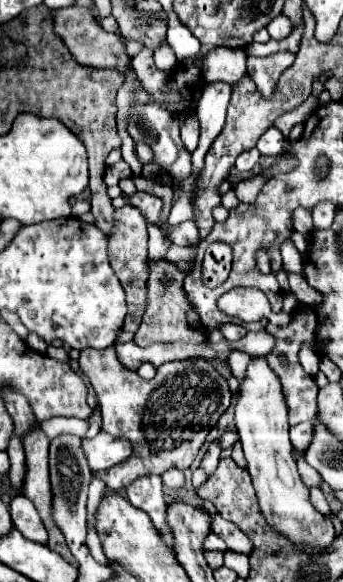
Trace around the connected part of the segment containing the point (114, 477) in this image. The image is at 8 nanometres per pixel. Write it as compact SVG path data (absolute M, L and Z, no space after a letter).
M113 347L103 351L85 349L79 367L89 377L103 415L101 429L131 441L135 453L107 471L93 473L105 481L107 489L123 491L131 481L149 473L165 473L171 467L185 471L195 461L209 429L217 423L231 403L227 379L221 377L205 359L171 361L157 369L155 379L145 381L137 373L121 367Z

